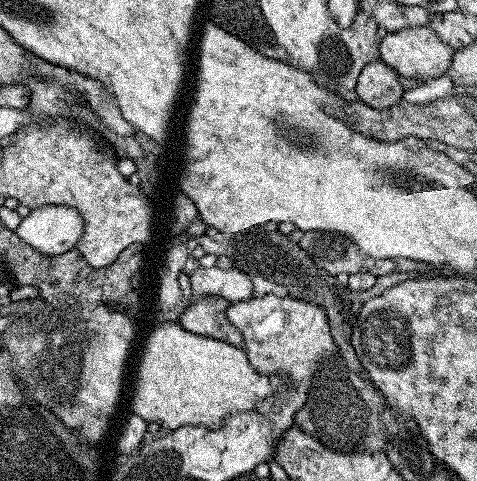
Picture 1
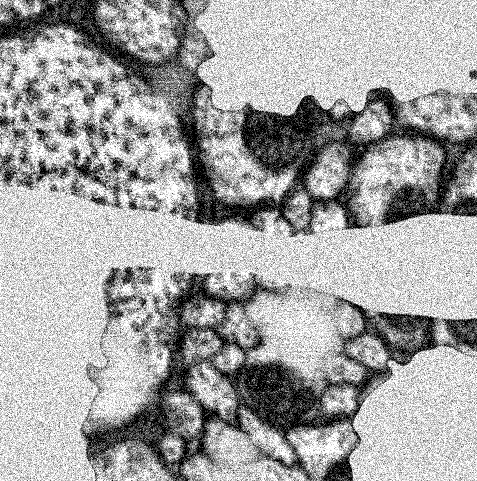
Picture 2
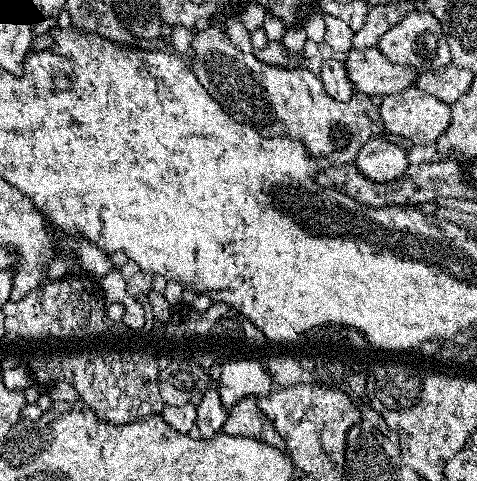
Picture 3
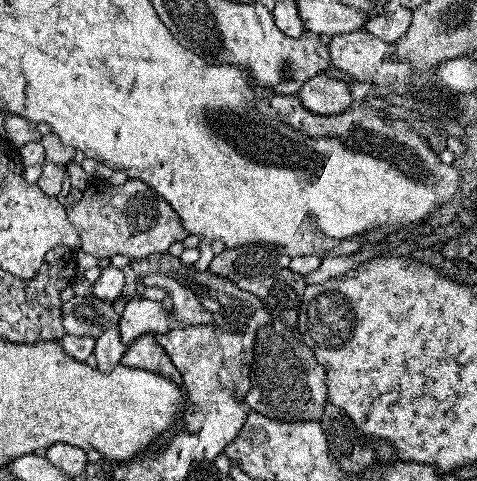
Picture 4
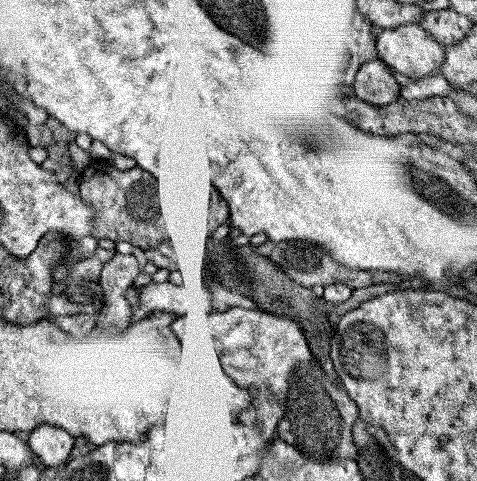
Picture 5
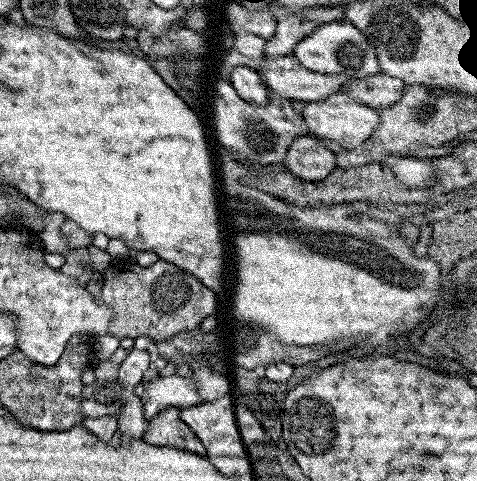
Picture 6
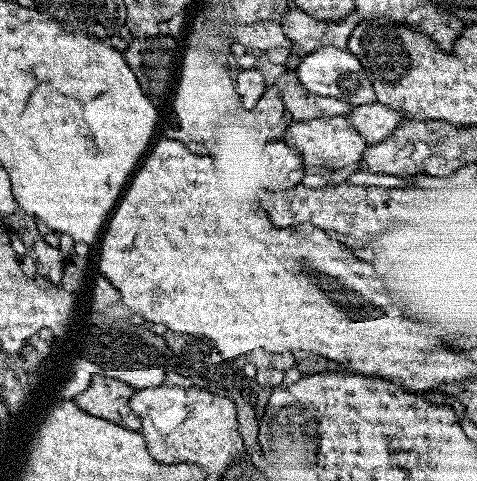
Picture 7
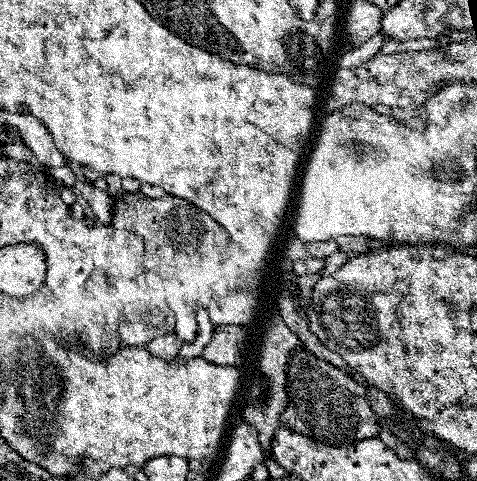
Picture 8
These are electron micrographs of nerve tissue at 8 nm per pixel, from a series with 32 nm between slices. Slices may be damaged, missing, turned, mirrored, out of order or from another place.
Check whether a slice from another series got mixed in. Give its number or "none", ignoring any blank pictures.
2

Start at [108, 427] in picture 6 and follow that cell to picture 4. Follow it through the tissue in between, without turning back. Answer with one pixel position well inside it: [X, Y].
[78, 348]

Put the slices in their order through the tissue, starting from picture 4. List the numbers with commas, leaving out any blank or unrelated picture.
4, 3, 6, 5, 1, 8, 7

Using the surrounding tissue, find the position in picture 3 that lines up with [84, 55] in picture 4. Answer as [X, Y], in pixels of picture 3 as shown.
[156, 167]

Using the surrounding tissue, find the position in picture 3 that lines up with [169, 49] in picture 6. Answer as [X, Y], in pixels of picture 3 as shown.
[200, 47]

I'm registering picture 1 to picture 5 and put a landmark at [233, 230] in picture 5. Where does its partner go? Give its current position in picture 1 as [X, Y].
[208, 228]

